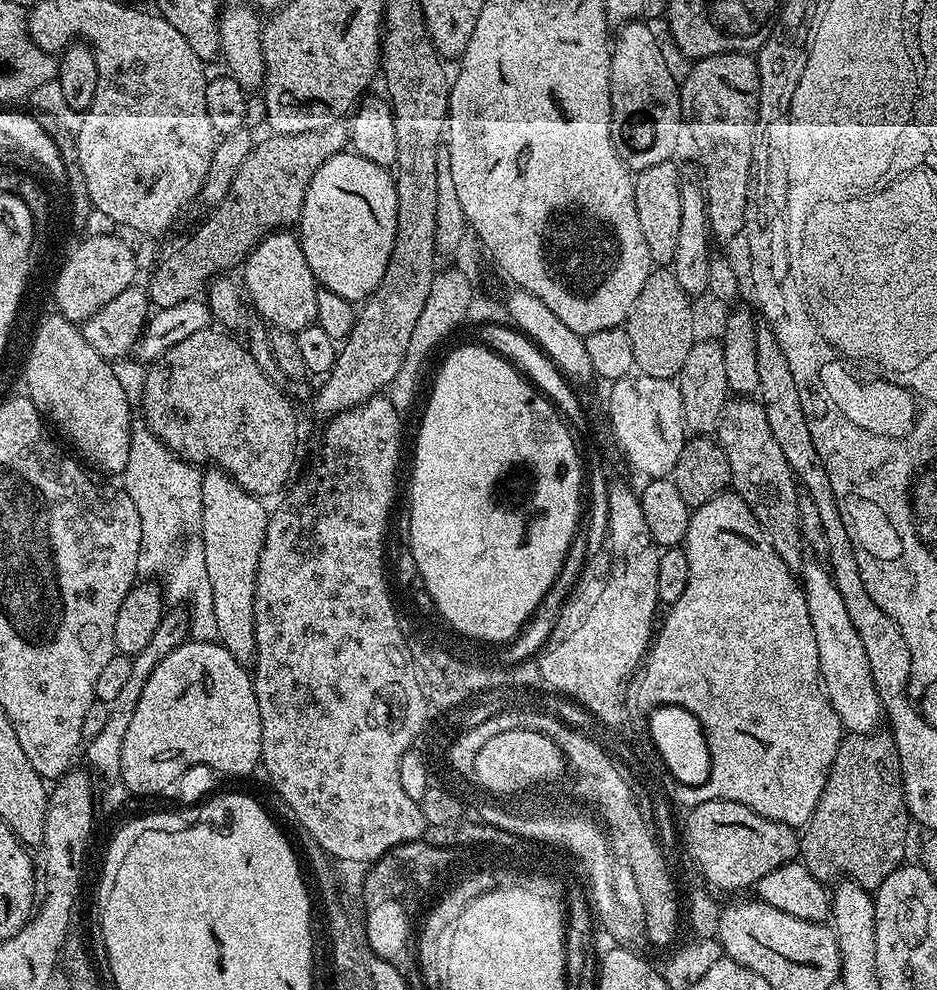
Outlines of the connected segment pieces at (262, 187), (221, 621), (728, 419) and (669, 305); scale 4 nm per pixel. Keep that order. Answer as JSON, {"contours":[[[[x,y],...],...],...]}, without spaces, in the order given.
{"contours":[[[[341,121],[301,134],[273,133],[269,137],[261,144],[253,143],[246,162],[238,166],[238,174],[230,182],[230,190],[226,190],[226,198],[214,205],[200,229],[177,252],[157,262],[146,283],[148,299],[157,309],[197,299],[213,278],[231,273],[235,264],[243,265],[262,237],[299,225],[310,178],[318,174],[322,162],[345,151],[349,143],[347,125]]],[[[223,470],[205,471],[201,478],[201,520],[198,536],[202,541],[207,573],[213,590],[214,615],[218,624],[216,640],[239,664],[251,665],[256,658],[254,642],[254,590],[258,574],[258,558],[266,538],[269,509],[264,509],[265,501],[243,489],[232,476]]],[[[729,399],[716,424],[714,436],[726,454],[726,462],[730,462],[731,491],[740,496],[746,506],[750,506],[778,558],[782,558],[788,568],[799,569],[806,560],[804,544],[800,541],[801,493],[790,470],[790,462],[786,462],[786,454],[782,454],[782,449],[770,431],[770,422],[766,422],[766,410],[759,399]]],[[[657,267],[648,275],[646,286],[642,286],[642,294],[638,294],[638,298],[634,298],[634,306],[626,321],[630,334],[630,346],[634,350],[634,368],[639,375],[663,380],[679,377],[682,362],[686,362],[686,354],[690,354],[692,345],[698,339],[696,320],[692,317],[692,304],[693,301],[684,293],[682,286],[678,286],[678,278],[674,278],[671,267]]]]}

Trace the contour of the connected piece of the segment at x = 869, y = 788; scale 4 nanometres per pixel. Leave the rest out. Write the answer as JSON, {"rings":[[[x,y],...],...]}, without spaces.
{"rings":[[[884,730],[854,732],[845,735],[838,746],[838,754],[834,754],[822,798],[818,798],[814,814],[799,833],[798,856],[810,870],[810,874],[814,874],[814,878],[821,882],[835,881],[840,877],[858,882],[863,888],[875,890],[882,886],[882,882],[886,882],[886,878],[890,878],[890,874],[894,874],[896,868],[905,863],[908,824],[910,825],[910,817],[904,797],[904,775],[900,772],[896,740]]]}

